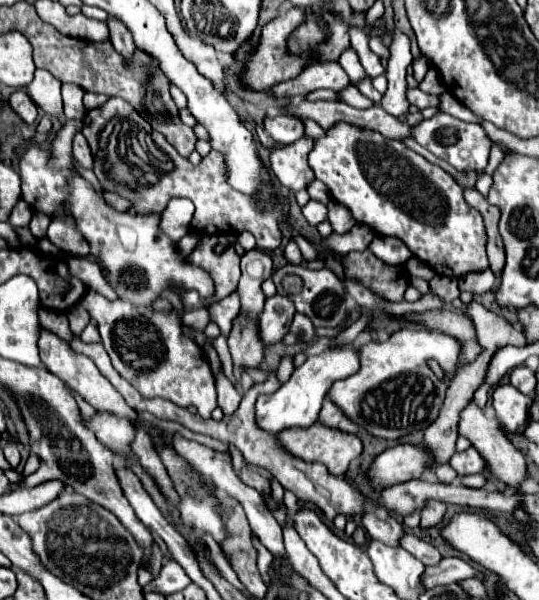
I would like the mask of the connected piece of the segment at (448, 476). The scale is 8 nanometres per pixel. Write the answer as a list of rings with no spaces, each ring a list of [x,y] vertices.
[[[441,464],[441,466],[435,470],[435,476],[437,476],[437,480],[443,482],[443,484],[453,484],[453,480],[457,478],[455,470],[449,468],[449,464]]]

